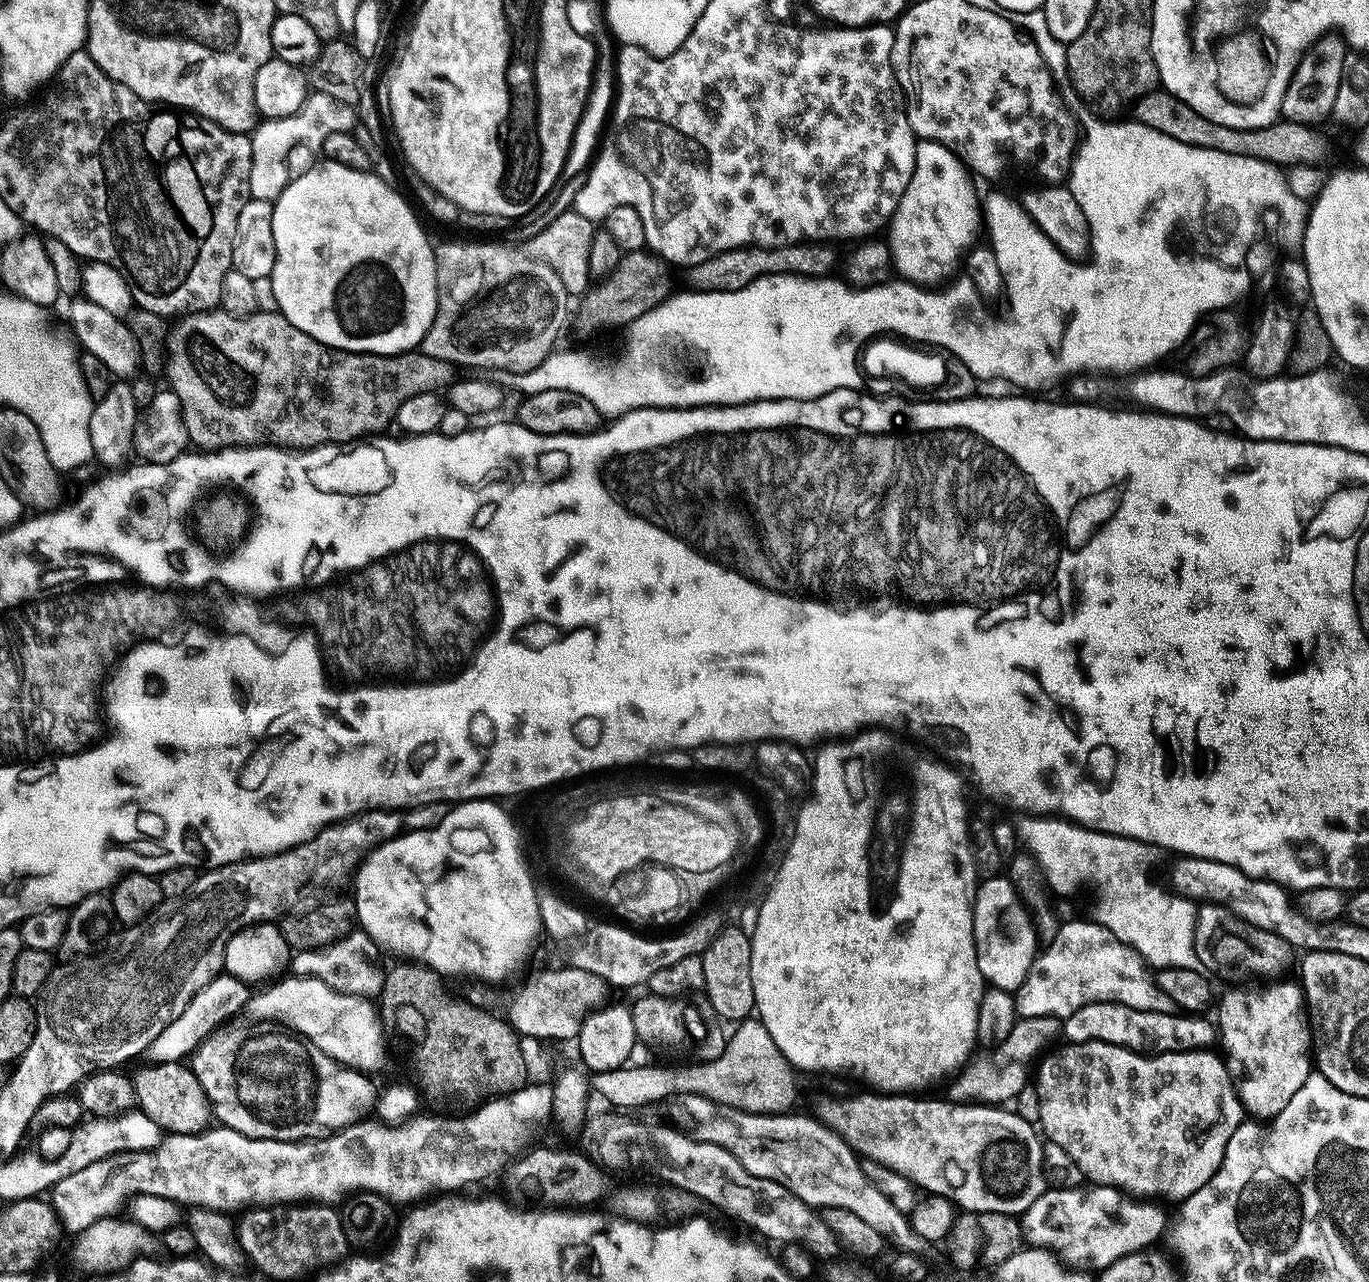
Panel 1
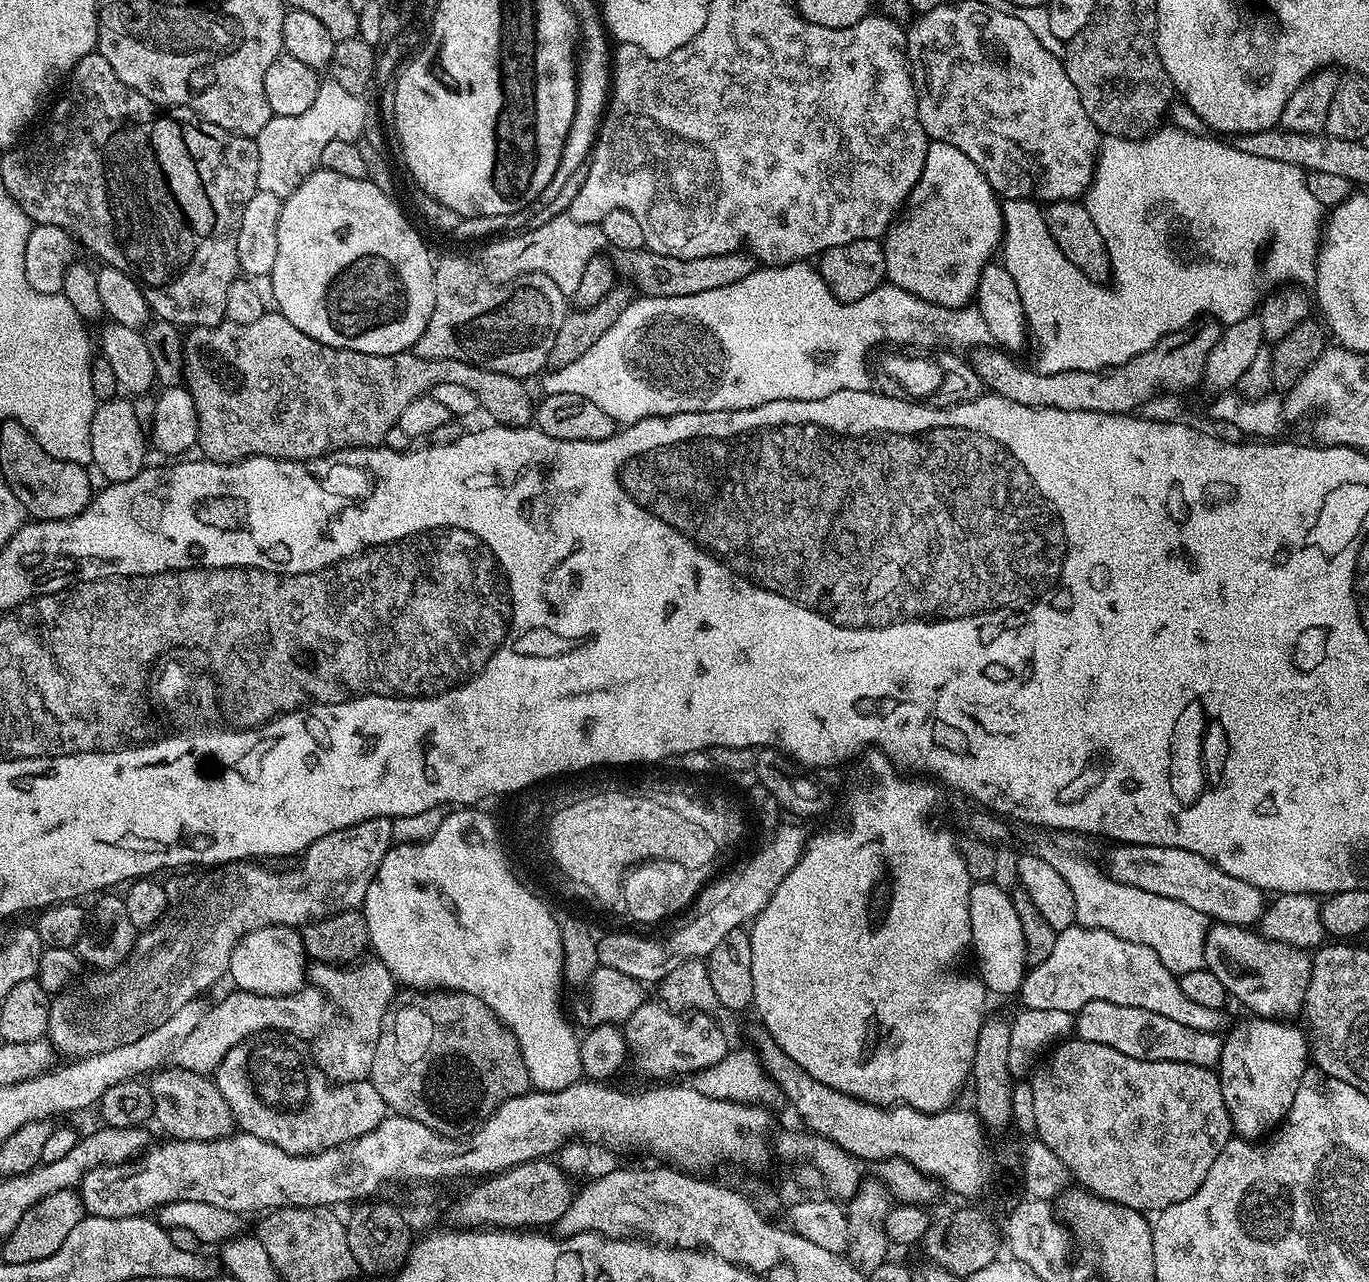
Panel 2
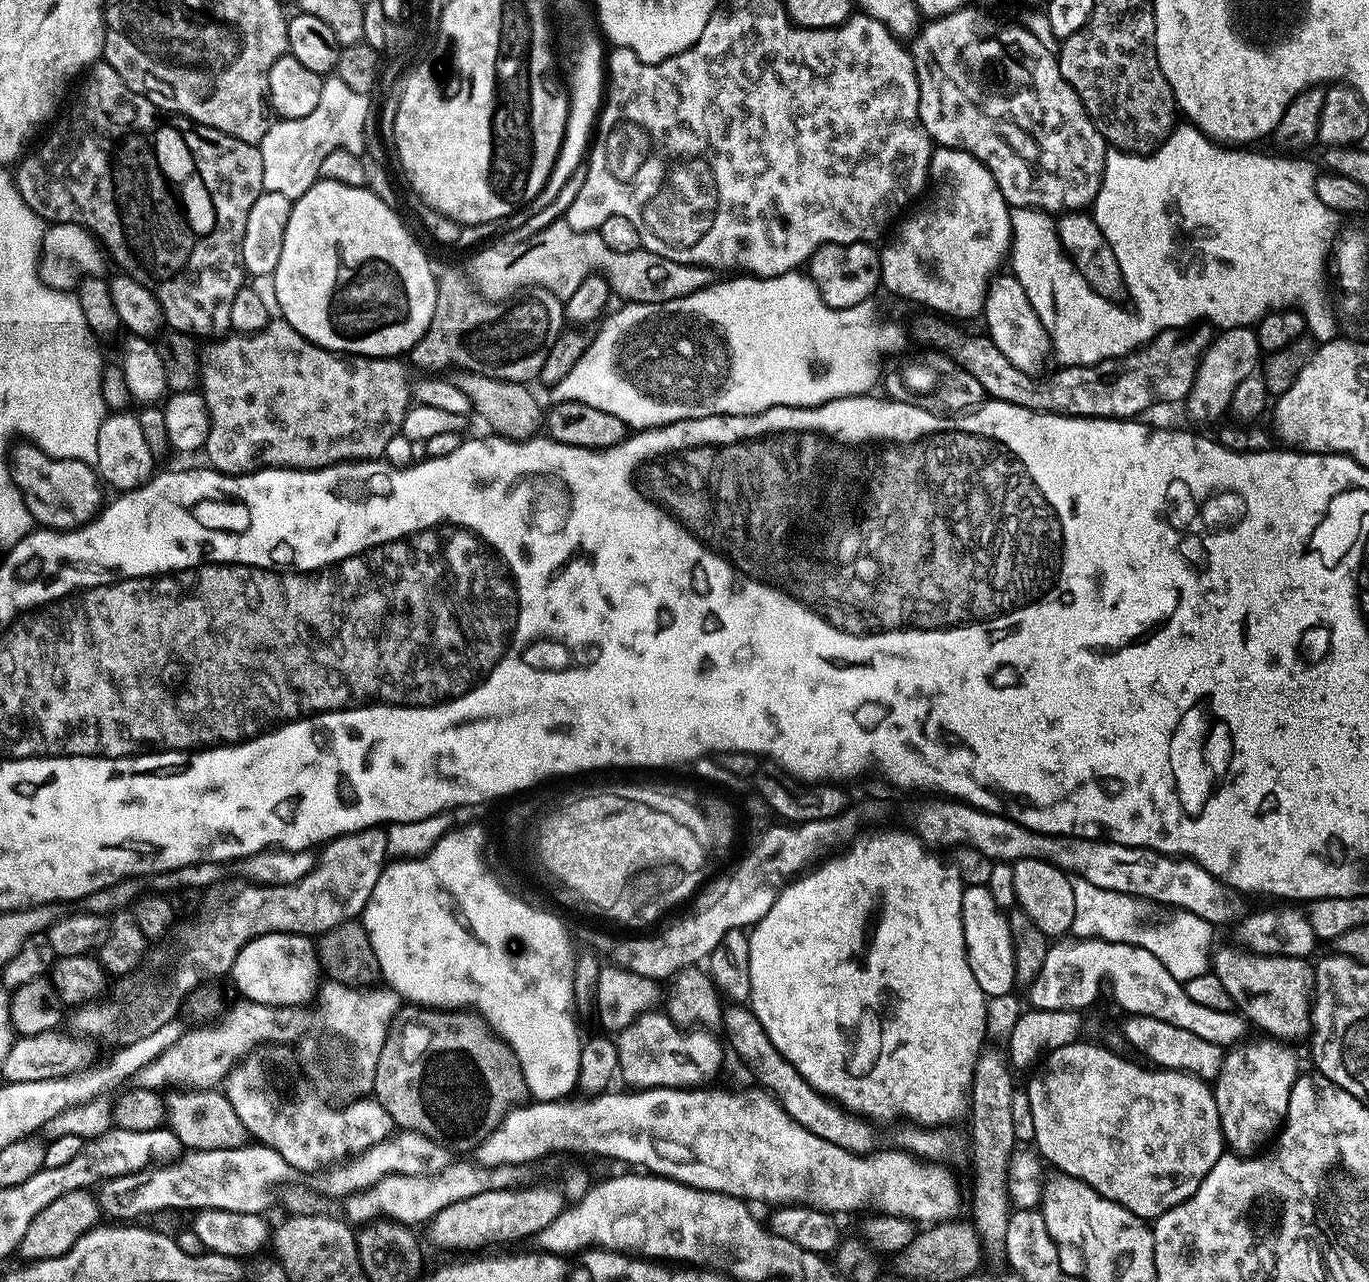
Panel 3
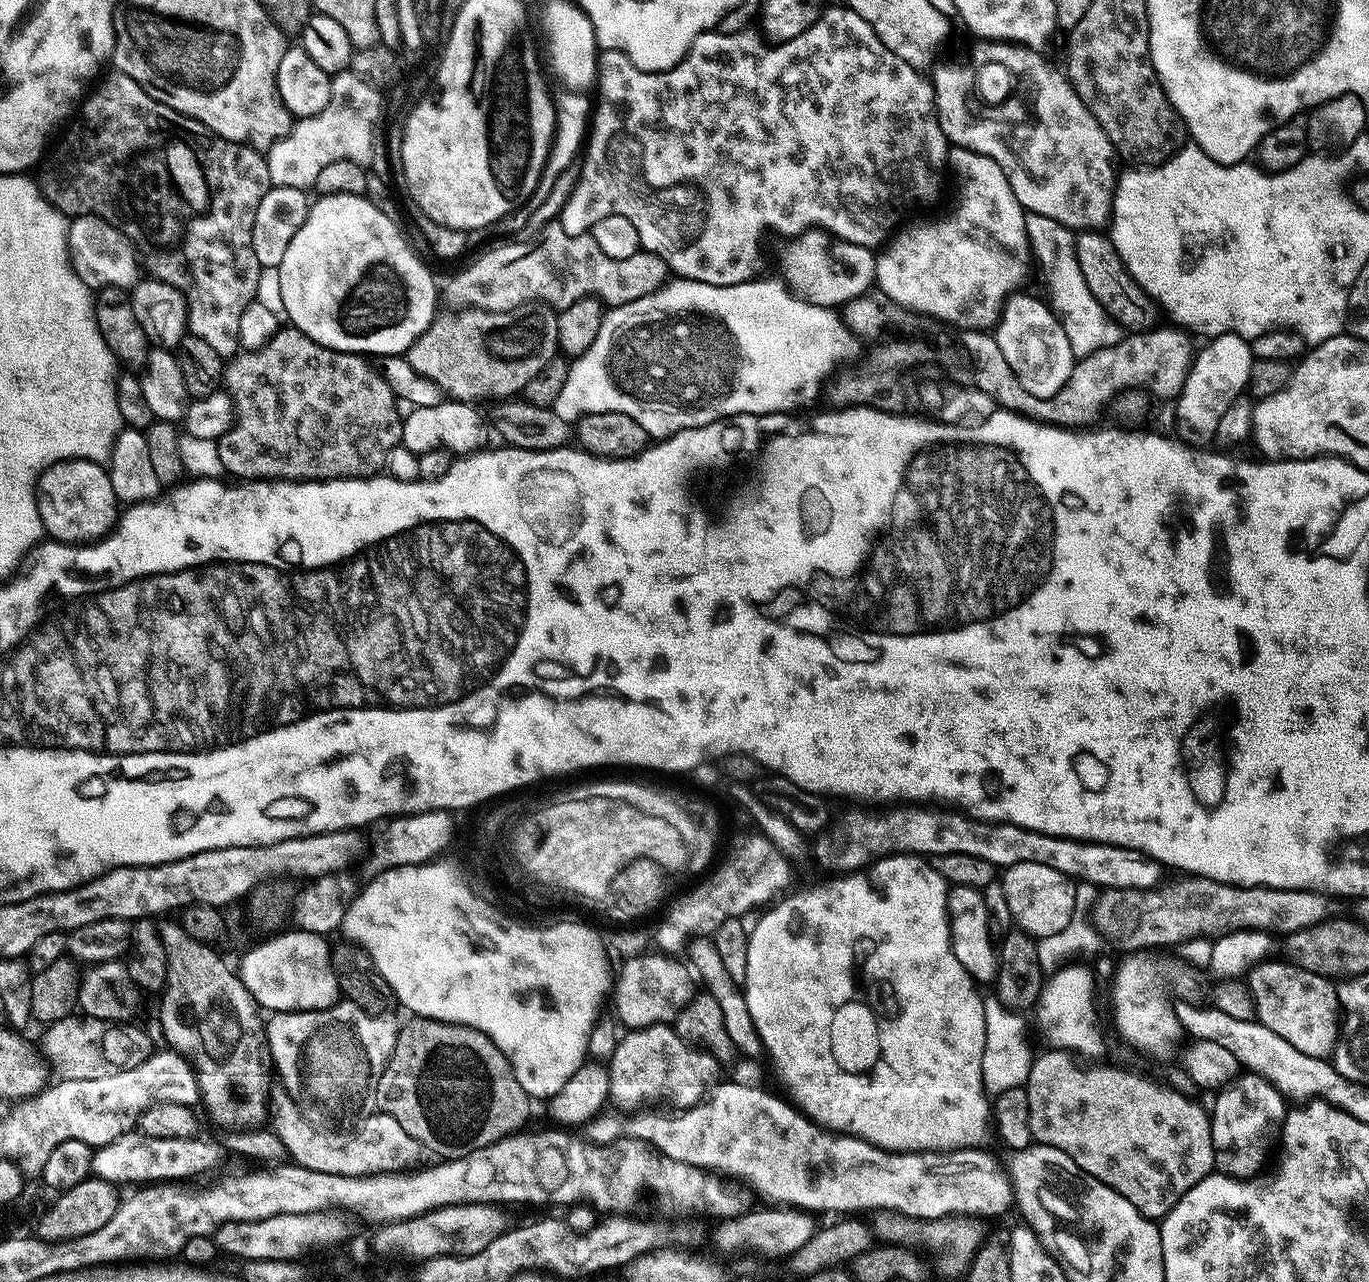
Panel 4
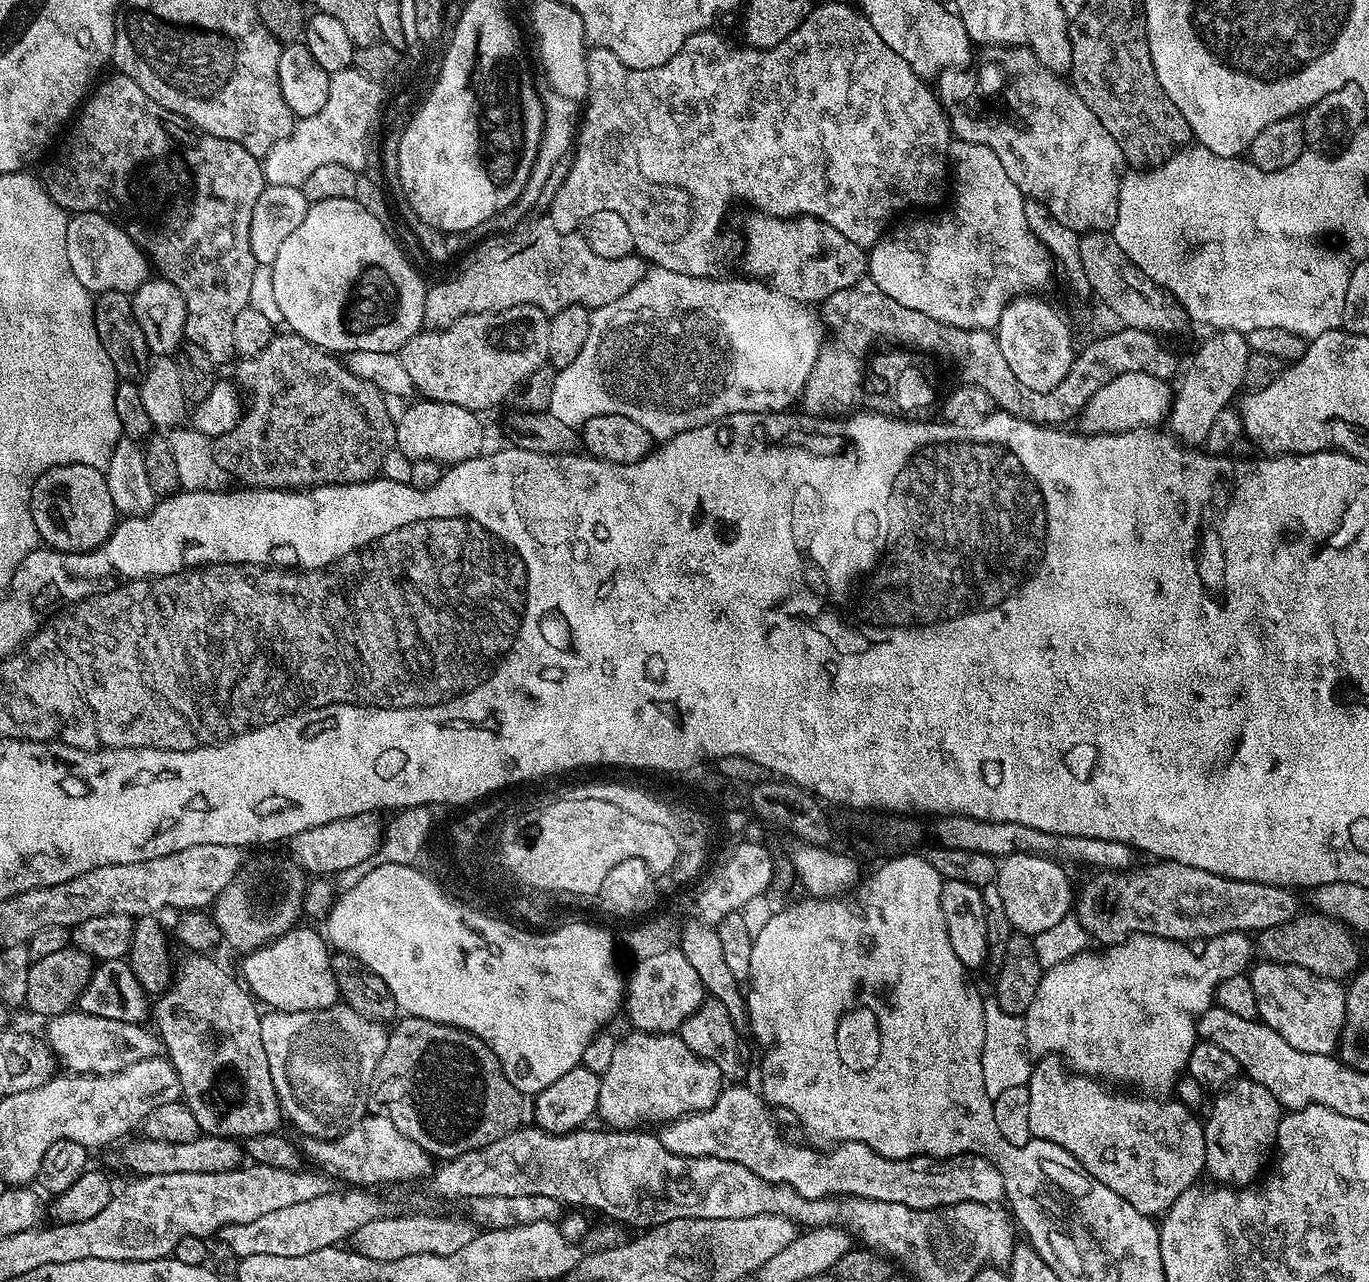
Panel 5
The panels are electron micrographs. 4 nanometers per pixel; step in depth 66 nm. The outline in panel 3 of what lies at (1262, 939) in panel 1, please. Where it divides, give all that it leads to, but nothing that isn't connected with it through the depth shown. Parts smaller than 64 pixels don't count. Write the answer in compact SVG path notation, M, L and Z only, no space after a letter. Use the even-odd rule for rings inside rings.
M1217 947L1211 967L1222 986L1230 990L1232 1003L1244 1019L1255 1027L1257 1024L1264 1031L1261 1033L1281 1042L1292 1042L1295 1036L1307 1037L1310 1032L1310 997L1314 992L1313 965L1299 956L1257 956L1254 952L1232 948Z

